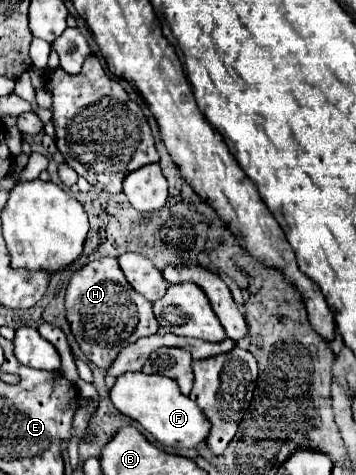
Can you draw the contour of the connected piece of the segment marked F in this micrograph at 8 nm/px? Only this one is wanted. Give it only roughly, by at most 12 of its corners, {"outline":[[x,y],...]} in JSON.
{"outline":[[124,373],[116,409],[158,443],[190,449],[210,421],[176,381]]}

